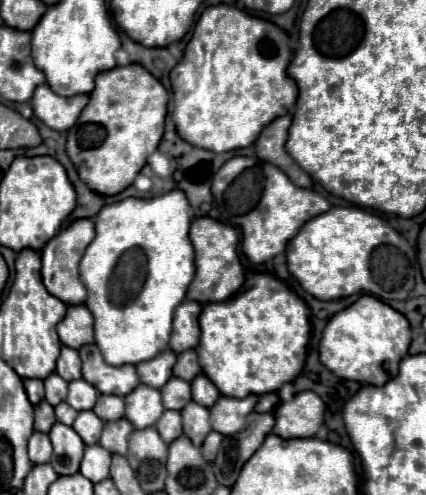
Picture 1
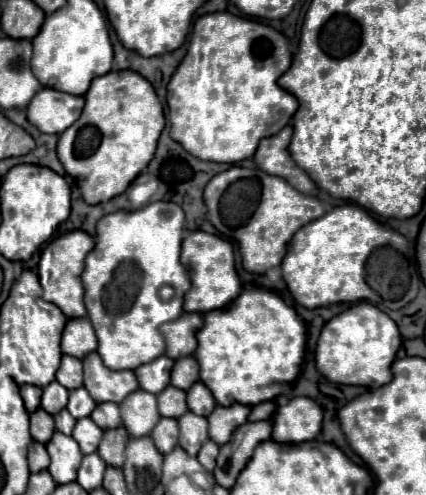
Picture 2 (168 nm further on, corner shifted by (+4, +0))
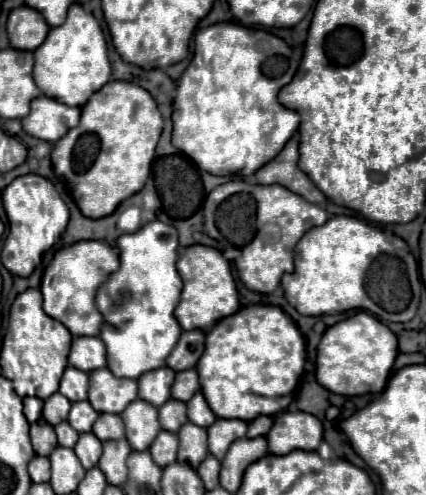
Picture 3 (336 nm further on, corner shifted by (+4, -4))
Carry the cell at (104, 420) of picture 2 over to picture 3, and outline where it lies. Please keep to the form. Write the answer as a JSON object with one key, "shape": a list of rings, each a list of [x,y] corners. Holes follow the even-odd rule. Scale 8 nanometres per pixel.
{"shape":[[[101,413],[99,421],[95,421],[93,433],[99,437],[99,441],[109,441],[109,439],[119,439],[125,435],[125,425],[121,415],[115,417],[111,413]]]}

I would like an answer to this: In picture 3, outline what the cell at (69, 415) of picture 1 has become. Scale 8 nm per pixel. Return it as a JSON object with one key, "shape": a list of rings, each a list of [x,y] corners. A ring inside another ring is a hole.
{"shape":[[[59,423],[55,427],[55,433],[57,433],[61,447],[73,447],[75,441],[79,439],[79,433],[75,433],[75,429],[71,429],[71,425],[67,425],[67,423]]]}

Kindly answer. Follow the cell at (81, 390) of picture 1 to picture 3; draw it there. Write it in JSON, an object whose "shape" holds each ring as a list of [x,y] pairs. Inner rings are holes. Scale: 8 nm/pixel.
{"shape":[[[77,401],[71,405],[69,411],[69,425],[81,435],[81,433],[89,433],[95,419],[99,417],[99,413],[95,413],[95,409],[91,409],[89,401]]]}

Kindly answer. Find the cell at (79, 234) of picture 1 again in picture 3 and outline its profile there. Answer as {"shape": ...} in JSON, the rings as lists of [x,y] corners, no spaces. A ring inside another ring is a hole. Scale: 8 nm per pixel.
{"shape":[[[79,241],[56,251],[41,279],[43,309],[49,317],[63,323],[71,335],[99,335],[105,319],[95,305],[99,287],[119,269],[119,255],[105,241]]]}

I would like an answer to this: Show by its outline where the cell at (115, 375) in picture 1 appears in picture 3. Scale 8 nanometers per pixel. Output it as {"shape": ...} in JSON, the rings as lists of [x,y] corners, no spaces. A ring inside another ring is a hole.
{"shape":[[[109,369],[89,373],[89,403],[97,413],[123,413],[137,399],[135,379],[117,379]]]}

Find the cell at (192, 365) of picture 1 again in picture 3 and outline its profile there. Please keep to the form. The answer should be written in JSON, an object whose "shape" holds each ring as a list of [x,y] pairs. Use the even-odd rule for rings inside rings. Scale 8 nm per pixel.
{"shape":[[[187,369],[187,371],[179,371],[175,377],[175,385],[171,389],[173,399],[177,401],[189,401],[195,393],[199,391],[199,377],[195,373],[195,369]]]}

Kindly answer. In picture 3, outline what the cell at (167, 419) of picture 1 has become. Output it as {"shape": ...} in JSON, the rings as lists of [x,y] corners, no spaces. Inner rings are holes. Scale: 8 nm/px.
{"shape":[[[161,431],[153,445],[149,447],[149,453],[153,457],[153,461],[163,469],[171,463],[175,463],[177,459],[177,435],[175,433],[167,433],[167,431]]]}

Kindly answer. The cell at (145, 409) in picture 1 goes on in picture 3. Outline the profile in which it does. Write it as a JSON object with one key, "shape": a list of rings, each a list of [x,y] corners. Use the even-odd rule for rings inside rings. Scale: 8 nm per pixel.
{"shape":[[[133,401],[127,405],[127,409],[121,413],[125,421],[125,437],[133,451],[147,451],[151,441],[161,431],[157,409],[153,405],[147,405],[147,401]]]}

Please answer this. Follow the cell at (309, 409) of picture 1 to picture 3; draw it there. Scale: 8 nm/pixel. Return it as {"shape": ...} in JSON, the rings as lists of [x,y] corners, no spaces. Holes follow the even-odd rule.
{"shape":[[[283,411],[273,417],[267,445],[271,455],[291,453],[295,449],[317,451],[323,441],[321,421],[305,411]]]}

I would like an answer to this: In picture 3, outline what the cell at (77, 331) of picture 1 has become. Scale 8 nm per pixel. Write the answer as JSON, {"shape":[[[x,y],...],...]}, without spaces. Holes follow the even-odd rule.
{"shape":[[[75,337],[71,345],[69,365],[85,373],[105,367],[107,361],[103,341],[99,337]]]}

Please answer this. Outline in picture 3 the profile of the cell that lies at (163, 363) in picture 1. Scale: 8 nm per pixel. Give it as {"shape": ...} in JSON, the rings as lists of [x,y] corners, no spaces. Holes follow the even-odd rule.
{"shape":[[[167,367],[143,373],[143,377],[137,379],[139,399],[151,403],[153,407],[161,407],[165,401],[171,399],[173,379],[175,379],[175,371]]]}

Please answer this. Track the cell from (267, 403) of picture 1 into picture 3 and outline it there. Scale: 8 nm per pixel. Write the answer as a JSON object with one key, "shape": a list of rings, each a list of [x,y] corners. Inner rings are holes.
{"shape":[[[257,417],[255,421],[249,423],[249,431],[247,437],[265,437],[271,429],[271,417]]]}

